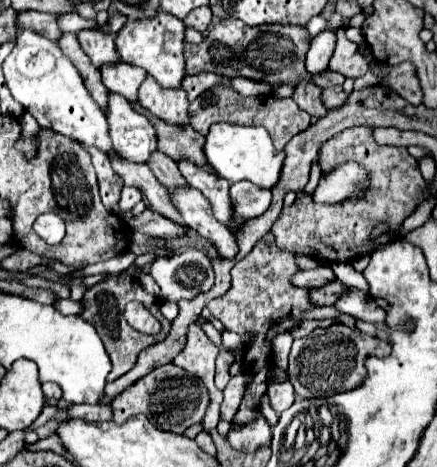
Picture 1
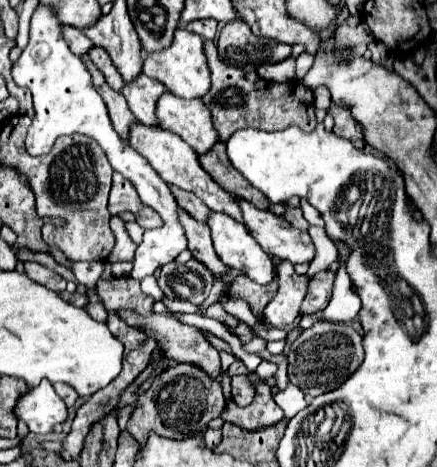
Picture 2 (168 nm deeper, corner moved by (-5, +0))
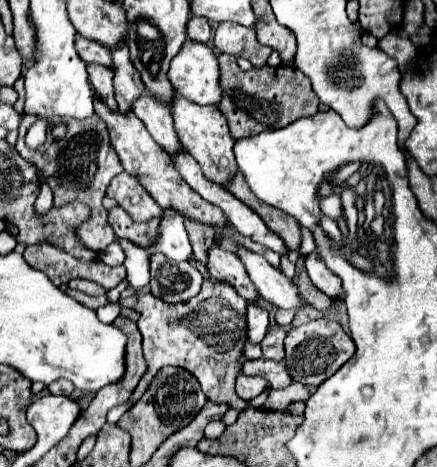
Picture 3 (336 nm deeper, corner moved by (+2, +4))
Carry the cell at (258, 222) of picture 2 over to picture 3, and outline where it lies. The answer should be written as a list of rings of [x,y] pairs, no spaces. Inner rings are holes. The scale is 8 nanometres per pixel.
[[[318,252],[306,256],[306,270],[308,270],[312,282],[316,284],[316,288],[320,288],[328,298],[344,300],[344,290],[342,290],[340,278],[332,270],[326,268],[326,264]]]

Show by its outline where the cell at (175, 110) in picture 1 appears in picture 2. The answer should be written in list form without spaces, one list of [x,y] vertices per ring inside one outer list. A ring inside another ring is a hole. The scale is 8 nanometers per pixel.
[[[163,92],[157,100],[155,116],[161,128],[179,134],[195,152],[207,152],[219,134],[211,124],[211,114],[199,98],[185,100],[171,92]]]

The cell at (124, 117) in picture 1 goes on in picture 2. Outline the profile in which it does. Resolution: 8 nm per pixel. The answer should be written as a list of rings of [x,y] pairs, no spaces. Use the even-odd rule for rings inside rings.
[[[135,122],[131,124],[131,132],[129,132],[129,144],[147,158],[147,162],[151,164],[151,168],[155,168],[155,172],[167,182],[167,184],[175,184],[183,190],[193,192],[197,198],[201,198],[211,210],[215,212],[225,212],[231,218],[241,220],[241,210],[235,204],[235,200],[231,200],[231,196],[201,168],[195,150],[179,136],[175,136],[173,132],[161,128],[161,126],[145,126],[143,122]]]

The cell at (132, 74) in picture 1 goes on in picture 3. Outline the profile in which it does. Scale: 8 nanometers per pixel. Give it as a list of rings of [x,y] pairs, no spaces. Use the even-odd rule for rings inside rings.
[[[150,94],[140,96],[134,106],[132,112],[146,124],[146,130],[150,132],[150,136],[168,152],[182,152],[186,150],[180,144],[180,138],[176,136],[176,130],[172,128],[172,114],[170,108],[164,106],[162,102],[154,100]]]

